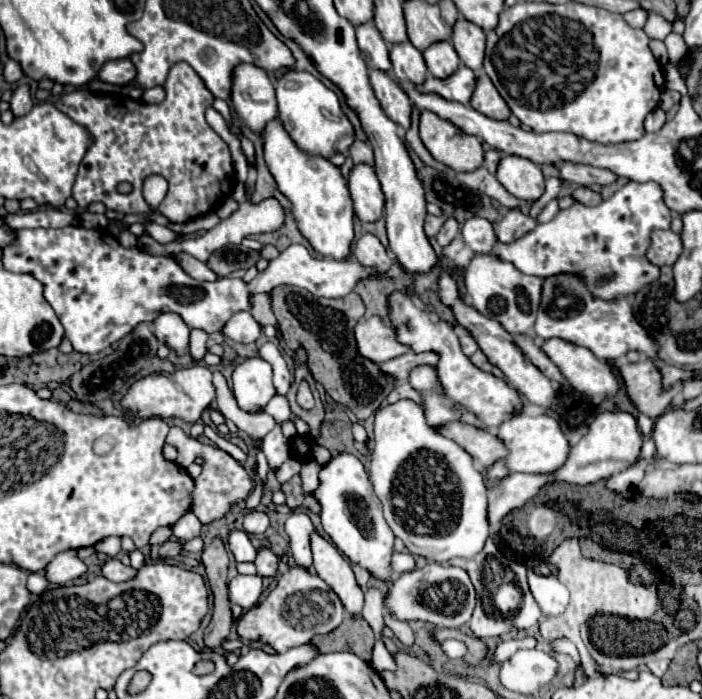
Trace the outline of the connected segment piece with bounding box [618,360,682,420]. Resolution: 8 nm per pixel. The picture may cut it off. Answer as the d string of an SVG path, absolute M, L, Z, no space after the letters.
M652 360L622 364L618 366L618 374L626 386L626 392L632 404L638 408L638 412L646 414L652 420L656 420L660 414L664 414L670 408L672 398L682 388L682 384L676 384L676 388L662 392L660 372L656 372L656 366L652 364Z

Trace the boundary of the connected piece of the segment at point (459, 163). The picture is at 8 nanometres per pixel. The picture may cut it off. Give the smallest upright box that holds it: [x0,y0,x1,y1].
[420,110,484,172]

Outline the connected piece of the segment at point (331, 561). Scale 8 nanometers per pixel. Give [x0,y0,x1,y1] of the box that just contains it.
[312,532,364,616]

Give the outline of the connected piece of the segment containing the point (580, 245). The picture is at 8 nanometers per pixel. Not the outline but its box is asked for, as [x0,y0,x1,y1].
[492,182,670,300]

